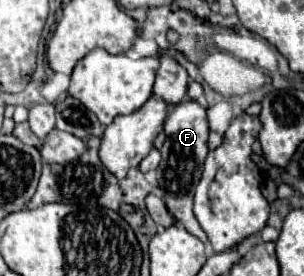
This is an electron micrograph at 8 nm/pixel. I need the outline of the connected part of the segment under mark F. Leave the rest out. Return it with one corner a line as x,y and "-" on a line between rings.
184,99
178,105
174,105
166,117
164,123
164,133
166,133
166,143
160,149
162,153
162,161
156,169
156,177
158,177
158,187
166,193
166,205
170,215
182,225
186,227
188,233
192,233
194,237
198,237
204,245
208,245
206,233
202,231
202,227
198,225
194,213
192,213
192,197
194,197
194,189
202,177
202,165
204,159
208,155
208,117
206,117
206,109
192,99

